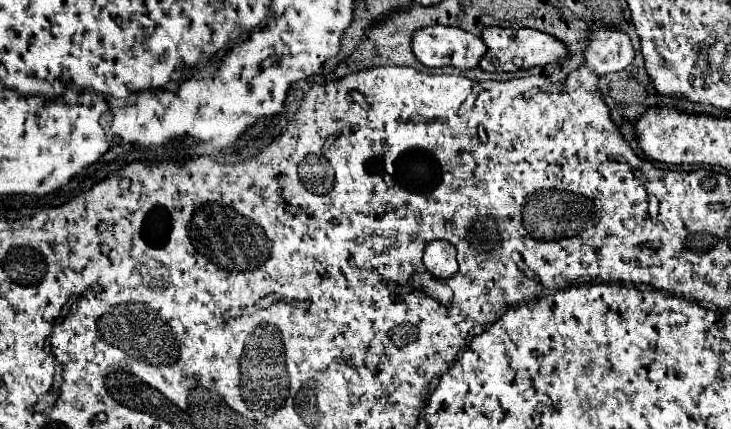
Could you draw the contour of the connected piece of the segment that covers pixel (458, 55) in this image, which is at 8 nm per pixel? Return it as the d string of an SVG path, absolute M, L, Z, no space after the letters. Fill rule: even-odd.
M429 26L413 34L413 54L423 66L477 68L487 46L481 38L455 26Z

